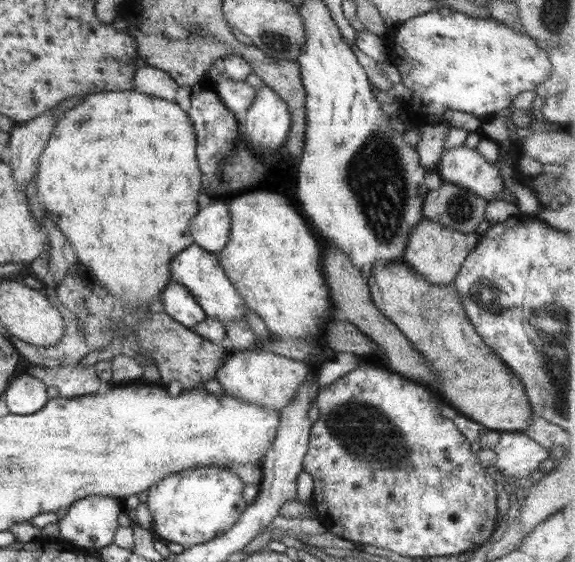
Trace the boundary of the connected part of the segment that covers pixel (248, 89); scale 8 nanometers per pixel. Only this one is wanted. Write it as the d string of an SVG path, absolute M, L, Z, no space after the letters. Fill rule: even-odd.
M225 80L216 84L215 92L239 123L244 121L257 89L244 81Z

